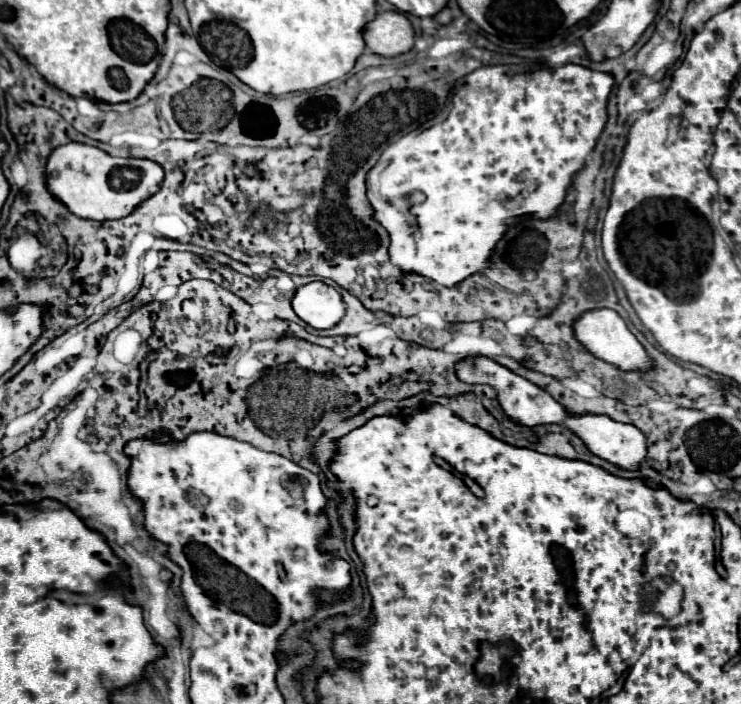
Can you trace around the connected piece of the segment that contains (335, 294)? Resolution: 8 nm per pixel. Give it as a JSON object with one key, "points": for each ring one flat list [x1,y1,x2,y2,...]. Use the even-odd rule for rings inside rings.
{"points":[[313,281,299,287,293,299,293,309,315,329,331,329,345,315,341,293,323,281]]}

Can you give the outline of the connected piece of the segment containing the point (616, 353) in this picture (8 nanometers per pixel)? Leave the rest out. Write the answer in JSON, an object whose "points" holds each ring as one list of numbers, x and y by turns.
{"points":[[593,309,593,311,581,313,573,321,573,335,595,357,599,357,607,363,613,363,615,367,619,367,623,371,647,371,649,367,653,367,643,345,635,339,635,335,627,329,625,321,613,309]]}

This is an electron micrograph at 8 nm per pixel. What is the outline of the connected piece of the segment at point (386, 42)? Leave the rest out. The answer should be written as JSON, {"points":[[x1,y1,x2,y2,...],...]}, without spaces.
{"points":[[383,11,365,25,363,31,367,47,383,57,407,53,413,47,413,25,399,11]]}

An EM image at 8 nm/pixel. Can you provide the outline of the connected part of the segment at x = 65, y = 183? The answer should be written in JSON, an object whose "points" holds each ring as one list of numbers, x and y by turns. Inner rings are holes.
{"points":[[67,143,55,147,45,165,47,191,65,207,83,219,121,219,127,217,141,201,159,191,163,169,149,159,111,157,99,147,85,143]]}

